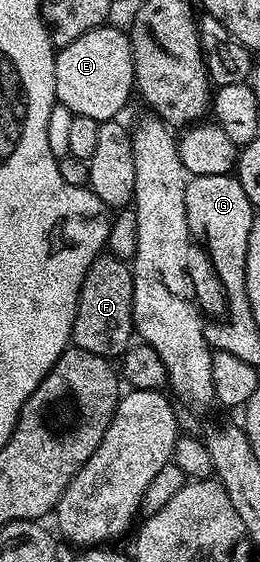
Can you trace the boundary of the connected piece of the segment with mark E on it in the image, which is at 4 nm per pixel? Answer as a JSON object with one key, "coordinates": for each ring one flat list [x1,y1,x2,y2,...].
{"coordinates":[[112,26,90,29,90,33,82,33,78,41,70,41,70,45,61,47,56,52,56,97,59,103,72,111,73,115,112,121,127,105,128,98,134,95,135,67,132,60,132,40,127,30,119,31]]}

